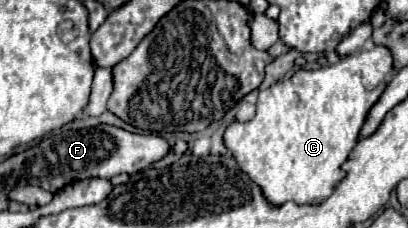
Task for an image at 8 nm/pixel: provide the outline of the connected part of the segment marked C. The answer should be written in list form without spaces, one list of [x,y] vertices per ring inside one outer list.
[[[375,46],[361,54],[349,54],[333,66],[317,70],[299,70],[287,80],[279,80],[259,92],[257,114],[249,122],[233,122],[223,134],[225,148],[233,154],[241,170],[261,188],[267,202],[281,206],[285,202],[311,204],[325,200],[335,184],[343,180],[341,164],[359,140],[359,128],[371,106],[379,100],[385,88],[385,76],[391,72],[391,52],[385,46]]]

